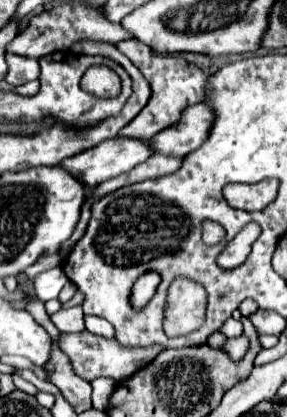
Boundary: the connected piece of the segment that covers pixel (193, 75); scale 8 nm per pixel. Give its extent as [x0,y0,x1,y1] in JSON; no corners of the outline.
[115,41,207,139]

